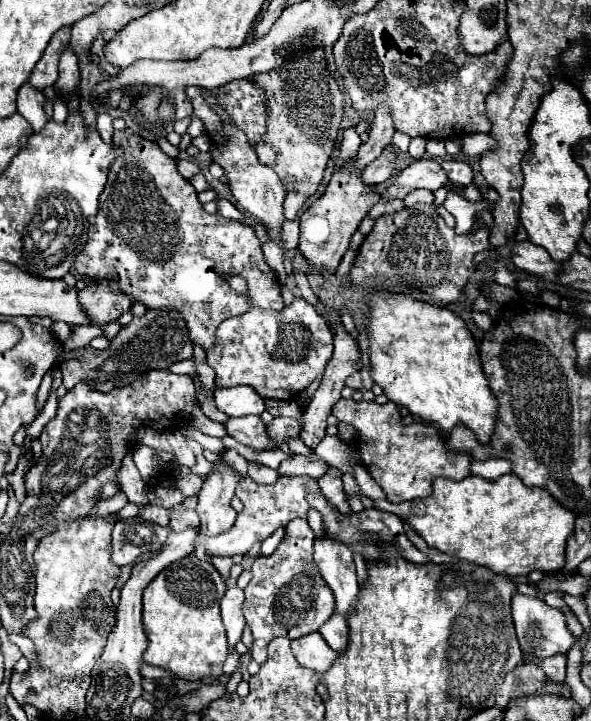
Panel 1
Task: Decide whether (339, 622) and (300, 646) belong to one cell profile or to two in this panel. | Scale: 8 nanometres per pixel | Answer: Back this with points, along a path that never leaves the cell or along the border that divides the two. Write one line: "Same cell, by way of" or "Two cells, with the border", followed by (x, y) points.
Two cells, with the border (319, 632), (323, 636), (323, 639), (327, 641), (329, 647), (331, 647), (331, 649), (333, 649), (333, 651), (336, 651), (338, 654)

